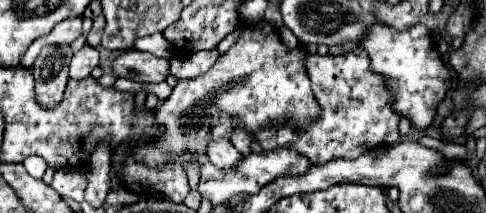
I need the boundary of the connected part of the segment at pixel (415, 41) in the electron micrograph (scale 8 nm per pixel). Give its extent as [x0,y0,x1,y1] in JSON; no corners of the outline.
[361,22,451,130]

